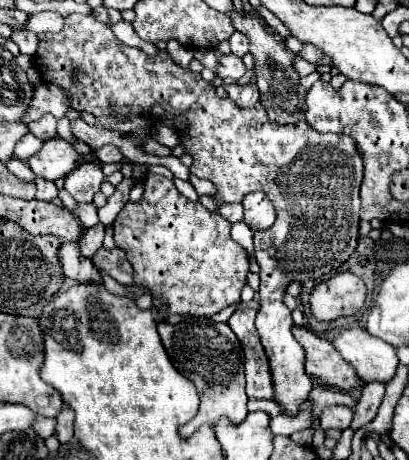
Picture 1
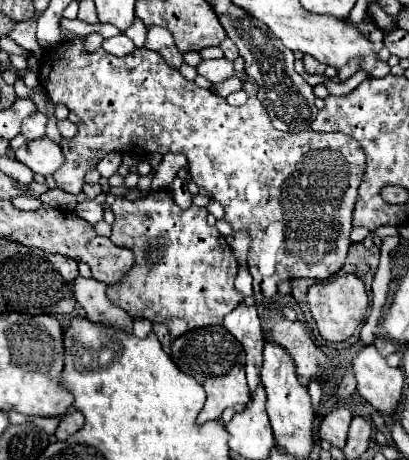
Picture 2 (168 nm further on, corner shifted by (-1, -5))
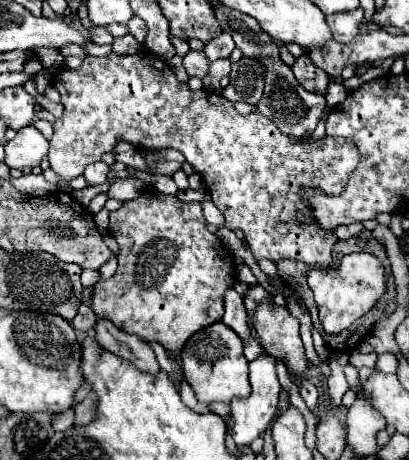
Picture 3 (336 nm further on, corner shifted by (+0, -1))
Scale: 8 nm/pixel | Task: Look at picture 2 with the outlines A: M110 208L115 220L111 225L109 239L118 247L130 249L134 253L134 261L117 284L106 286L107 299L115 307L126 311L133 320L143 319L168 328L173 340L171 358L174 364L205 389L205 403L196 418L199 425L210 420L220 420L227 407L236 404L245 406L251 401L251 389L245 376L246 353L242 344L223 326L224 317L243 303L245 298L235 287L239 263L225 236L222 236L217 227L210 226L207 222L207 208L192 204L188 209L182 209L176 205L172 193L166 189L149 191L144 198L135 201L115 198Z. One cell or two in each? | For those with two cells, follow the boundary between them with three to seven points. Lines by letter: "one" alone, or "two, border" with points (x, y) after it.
A: two, border (222, 324), (194, 328), (172, 339)

